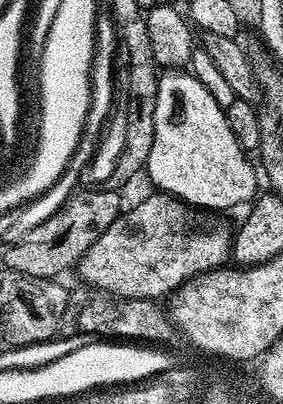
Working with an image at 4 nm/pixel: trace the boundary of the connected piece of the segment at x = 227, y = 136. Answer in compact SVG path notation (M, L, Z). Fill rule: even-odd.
M172 70L161 75L158 98L154 102L154 146L150 146L150 158L146 176L156 183L155 187L169 196L177 196L185 204L197 210L220 210L247 205L257 195L258 168L250 161L249 153L241 148L238 138L226 122L224 109L214 102L210 90L198 82L198 78L184 70Z

